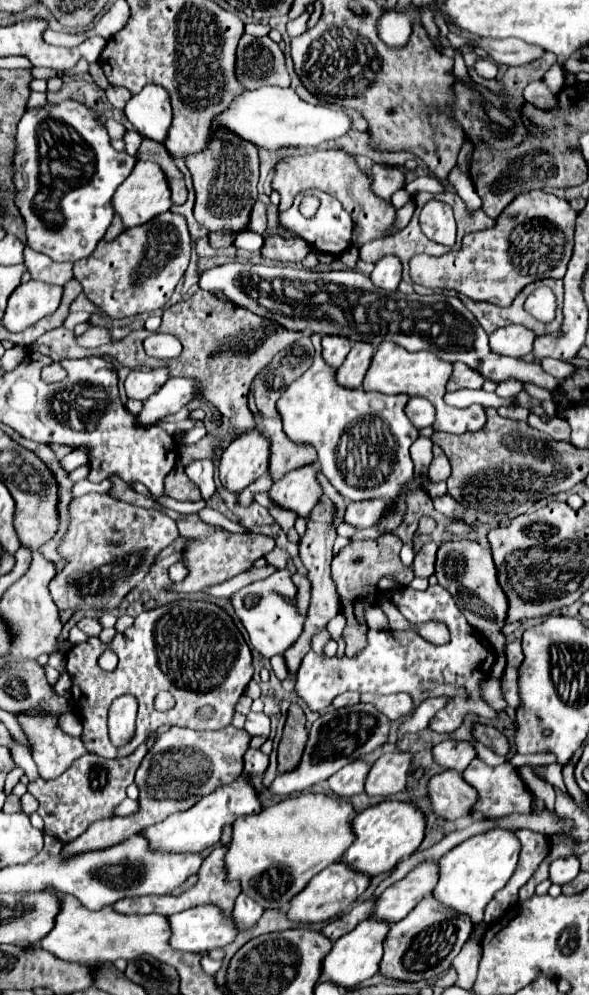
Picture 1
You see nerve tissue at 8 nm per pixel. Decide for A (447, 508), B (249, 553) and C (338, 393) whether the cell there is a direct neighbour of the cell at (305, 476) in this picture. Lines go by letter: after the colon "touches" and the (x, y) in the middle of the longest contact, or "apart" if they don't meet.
A: apart
B: apart
C: touches (319, 466)

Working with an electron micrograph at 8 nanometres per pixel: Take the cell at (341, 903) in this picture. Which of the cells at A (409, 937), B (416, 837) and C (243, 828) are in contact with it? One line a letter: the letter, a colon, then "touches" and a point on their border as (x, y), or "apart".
A: apart
B: touches (354, 869)
C: touches (311, 880)

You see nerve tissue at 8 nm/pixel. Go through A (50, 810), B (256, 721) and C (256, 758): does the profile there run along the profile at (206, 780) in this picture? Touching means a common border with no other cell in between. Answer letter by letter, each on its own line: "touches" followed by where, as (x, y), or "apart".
A: touches (88, 827)
B: touches (247, 732)
C: touches (243, 759)

